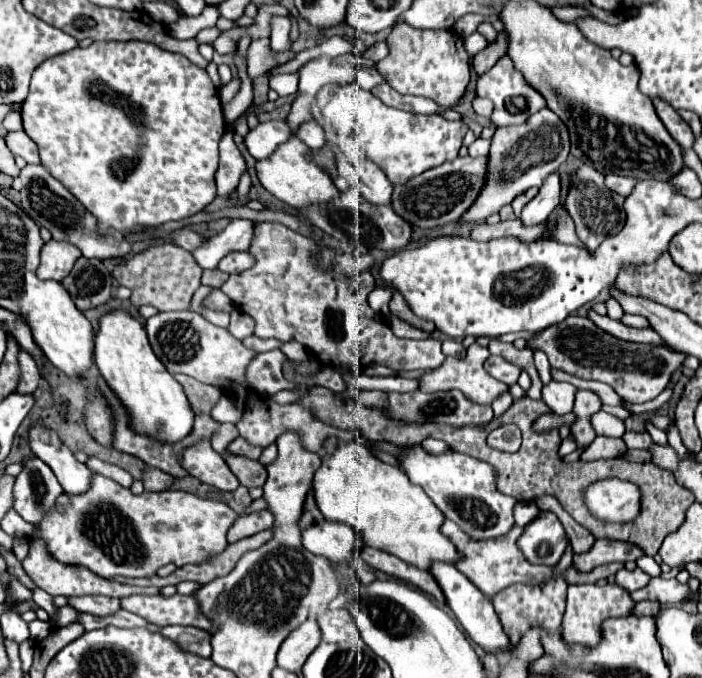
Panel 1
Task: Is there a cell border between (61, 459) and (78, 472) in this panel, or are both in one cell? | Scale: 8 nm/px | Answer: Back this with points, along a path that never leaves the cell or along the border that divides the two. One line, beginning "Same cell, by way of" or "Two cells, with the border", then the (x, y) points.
Same cell, by way of (69, 465)

